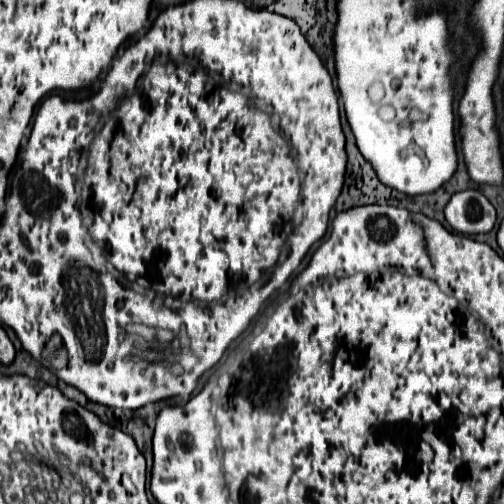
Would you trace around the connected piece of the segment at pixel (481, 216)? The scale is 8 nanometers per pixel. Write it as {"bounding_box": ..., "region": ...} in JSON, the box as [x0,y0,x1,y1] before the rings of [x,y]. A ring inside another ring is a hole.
{"bounding_box":[444,190,496,234],"region":[[[462,190],[452,194],[444,208],[444,218],[454,232],[482,234],[494,228],[496,210],[478,190]]]}

